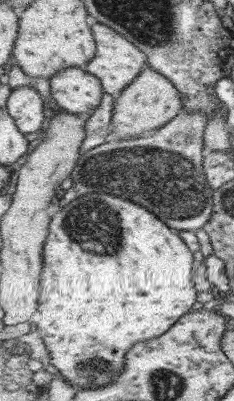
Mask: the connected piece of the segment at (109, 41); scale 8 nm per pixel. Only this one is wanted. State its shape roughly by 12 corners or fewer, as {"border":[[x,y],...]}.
{"border":[[92,27],[97,52],[84,69],[117,98],[148,55],[120,32]]}

